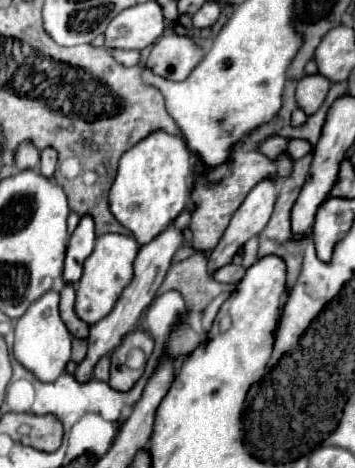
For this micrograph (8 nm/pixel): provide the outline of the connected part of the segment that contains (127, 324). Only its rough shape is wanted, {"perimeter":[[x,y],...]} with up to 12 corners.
{"perimeter":[[171,222],[139,248],[135,278],[101,322],[75,370],[93,378],[95,364],[135,330],[155,298],[183,228]]}

